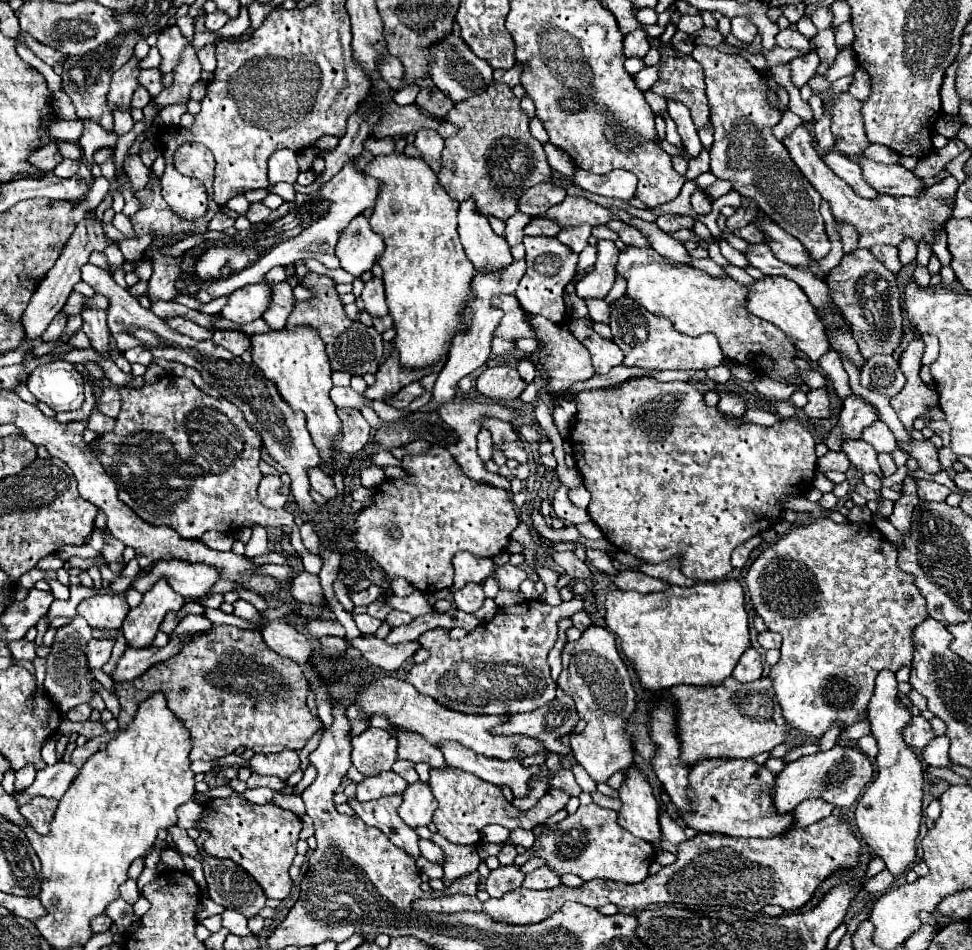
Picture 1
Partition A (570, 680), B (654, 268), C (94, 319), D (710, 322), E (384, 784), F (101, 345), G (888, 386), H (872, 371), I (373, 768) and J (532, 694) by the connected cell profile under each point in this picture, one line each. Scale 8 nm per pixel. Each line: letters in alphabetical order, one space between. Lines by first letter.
A
B D
C F
E
G H
I
J

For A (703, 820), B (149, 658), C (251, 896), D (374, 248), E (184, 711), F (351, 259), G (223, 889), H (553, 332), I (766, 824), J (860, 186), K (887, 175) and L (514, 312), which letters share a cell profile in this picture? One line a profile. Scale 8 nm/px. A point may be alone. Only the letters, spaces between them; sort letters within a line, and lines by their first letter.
A I
B
C G
D F
E
H
J
K
L

